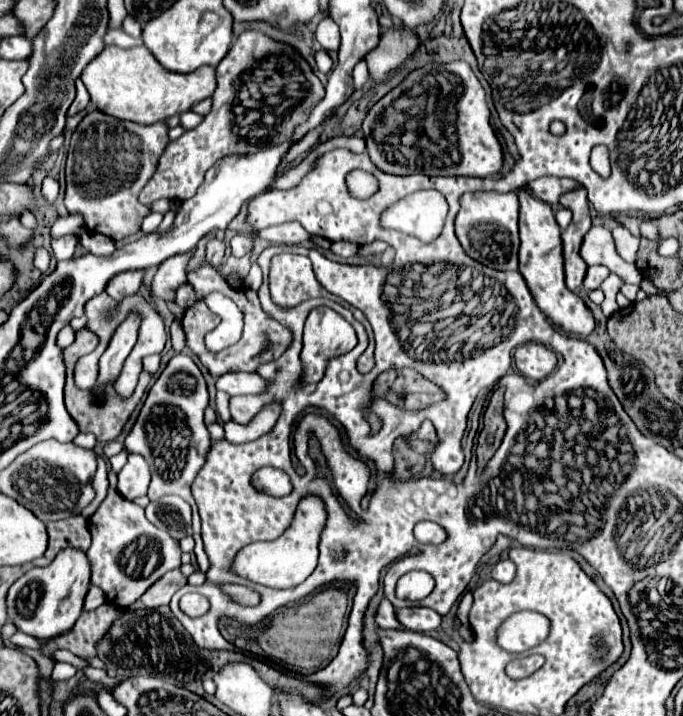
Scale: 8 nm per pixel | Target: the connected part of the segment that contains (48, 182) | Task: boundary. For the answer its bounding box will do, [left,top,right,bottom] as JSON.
[43,176,59,202]

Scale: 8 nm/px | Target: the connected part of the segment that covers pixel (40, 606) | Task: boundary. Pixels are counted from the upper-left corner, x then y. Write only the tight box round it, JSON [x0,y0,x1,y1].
[7,550,89,642]

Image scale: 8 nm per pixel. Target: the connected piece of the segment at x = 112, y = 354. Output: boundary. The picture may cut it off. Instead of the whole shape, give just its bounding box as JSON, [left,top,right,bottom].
[91,314,139,390]

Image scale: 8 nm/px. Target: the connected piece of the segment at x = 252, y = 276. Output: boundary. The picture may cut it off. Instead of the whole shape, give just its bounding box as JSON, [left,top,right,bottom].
[245,262,263,290]

